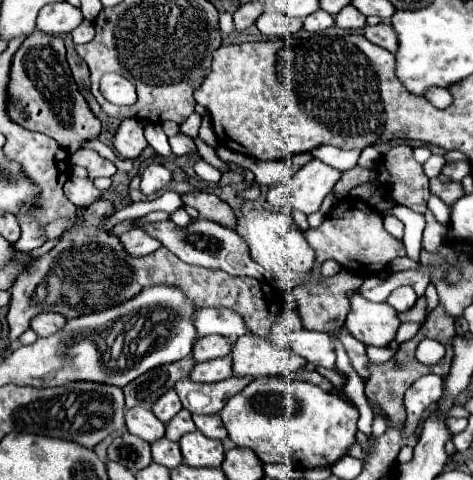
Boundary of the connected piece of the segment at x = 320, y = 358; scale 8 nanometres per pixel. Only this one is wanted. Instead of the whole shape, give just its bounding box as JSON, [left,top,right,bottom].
[272,329,336,369]

